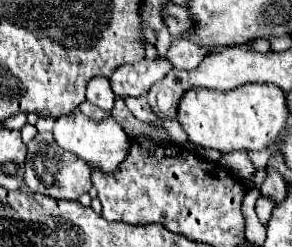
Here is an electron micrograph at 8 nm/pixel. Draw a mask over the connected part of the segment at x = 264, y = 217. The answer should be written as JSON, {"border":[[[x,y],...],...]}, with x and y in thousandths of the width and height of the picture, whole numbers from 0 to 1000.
{"border":[[[897,794],[880,810],[873,854],[901,915],[914,915],[914,899],[921,899],[921,883],[928,883],[928,850],[935,850],[935,834],[942,834],[942,826],[935,826],[928,810],[908,810]]]}

